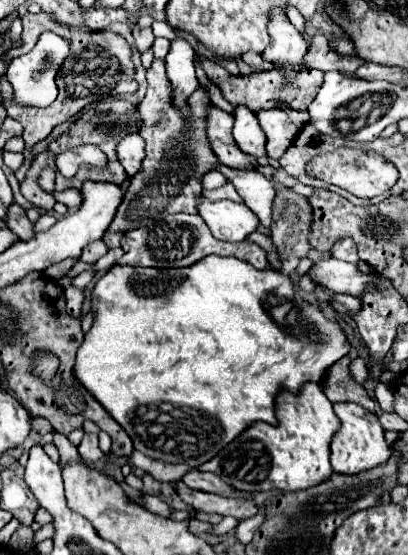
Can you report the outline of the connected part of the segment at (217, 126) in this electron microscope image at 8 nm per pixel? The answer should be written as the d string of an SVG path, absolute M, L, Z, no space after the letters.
M209 104L207 110L207 138L209 144L213 148L213 152L217 154L219 162L229 166L229 168L253 168L253 164L247 160L247 156L237 148L235 140L233 140L233 114L221 110L215 104Z

